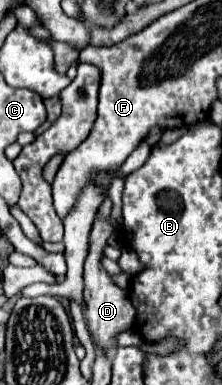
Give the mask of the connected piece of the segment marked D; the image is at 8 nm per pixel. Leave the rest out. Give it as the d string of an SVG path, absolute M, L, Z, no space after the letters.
M107 197L97 213L97 219L93 223L93 231L91 231L91 245L89 245L89 255L85 261L85 271L83 271L83 279L85 279L85 289L83 289L83 301L85 301L85 319L87 319L87 329L93 335L97 347L105 353L105 355L113 355L113 351L117 349L117 335L121 331L127 331L133 327L135 323L135 307L131 305L127 293L123 289L119 289L111 277L107 275L107 271L101 265L101 257L103 257L103 247L107 245L107 239L113 235L113 227L109 223L109 213L111 213L111 199Z

